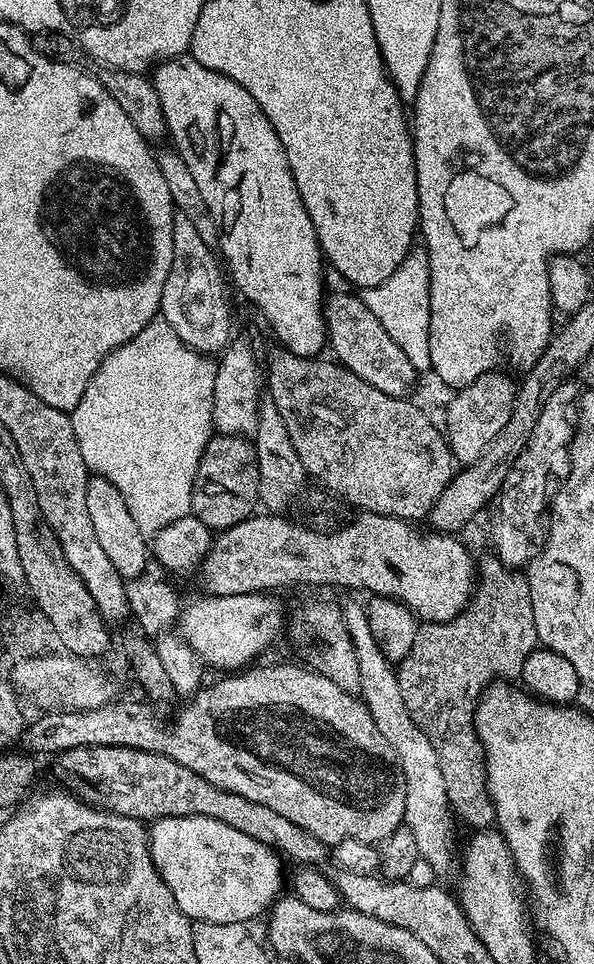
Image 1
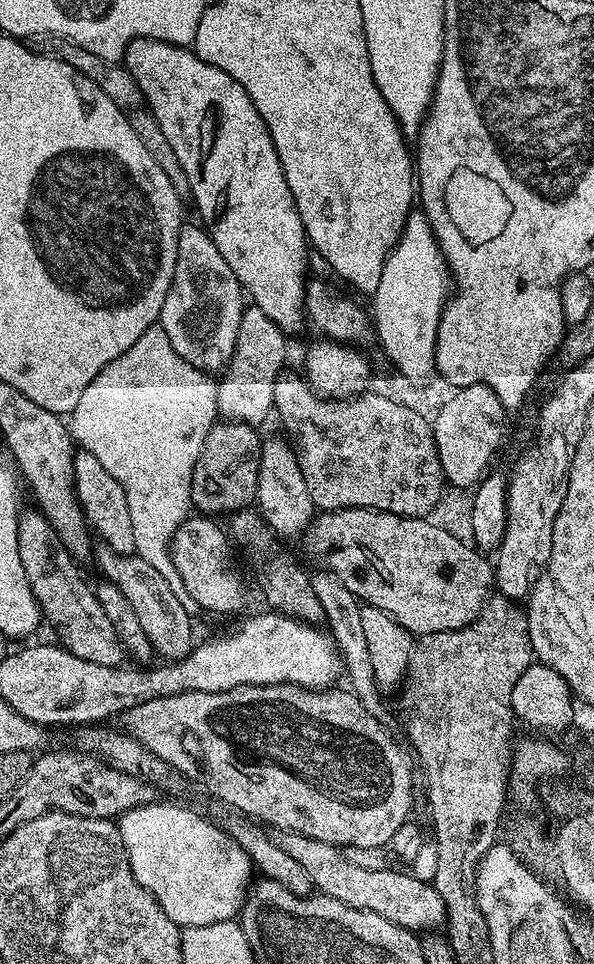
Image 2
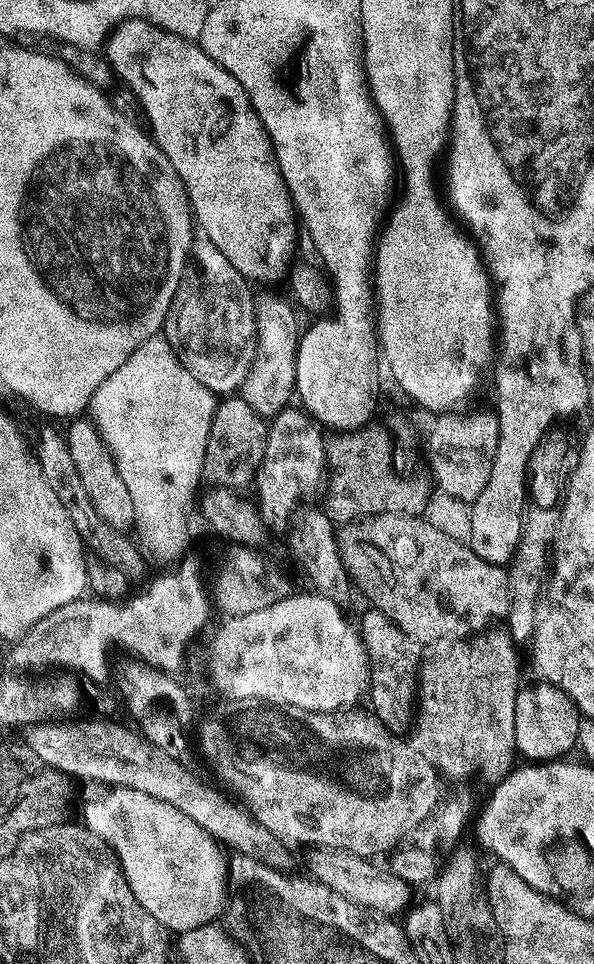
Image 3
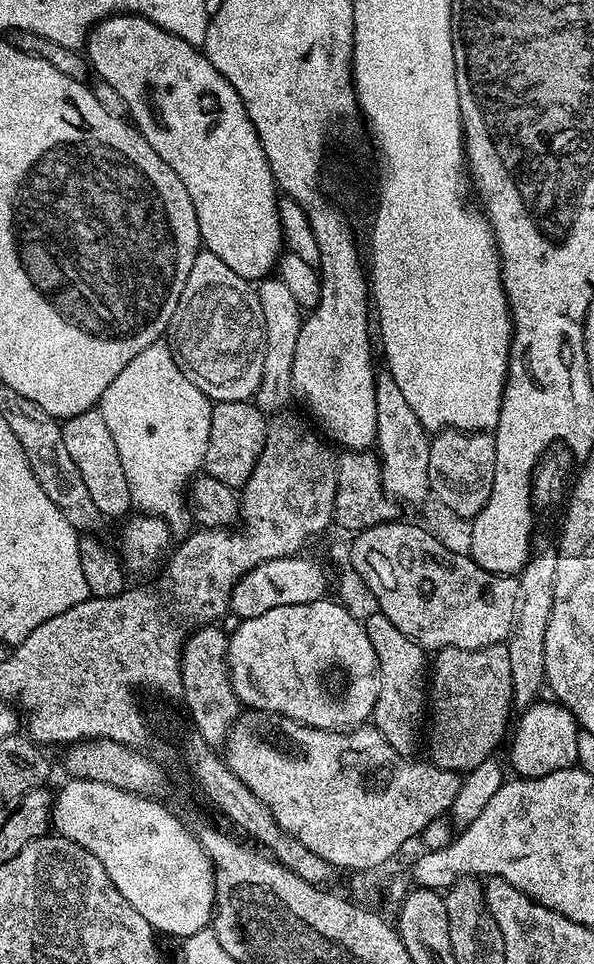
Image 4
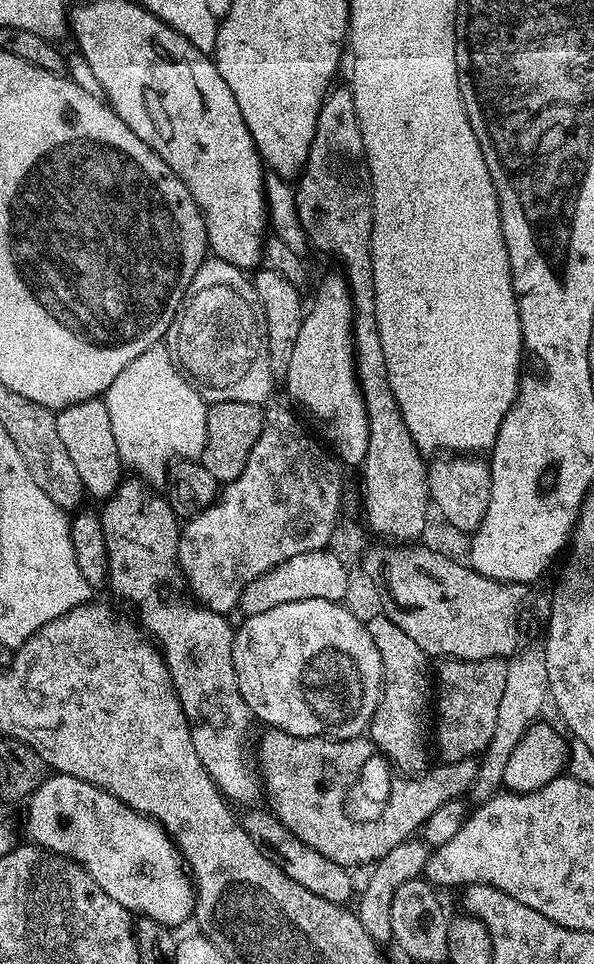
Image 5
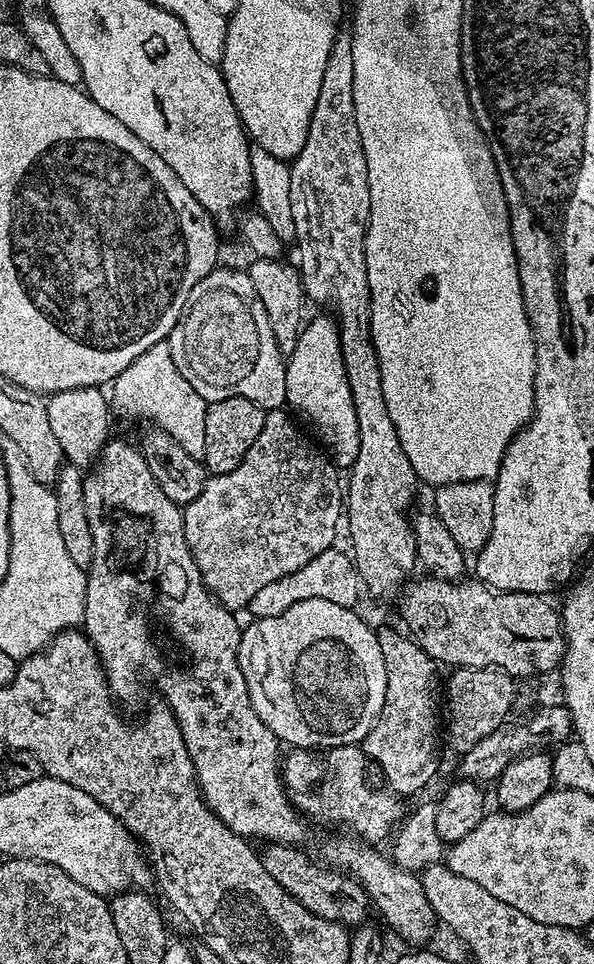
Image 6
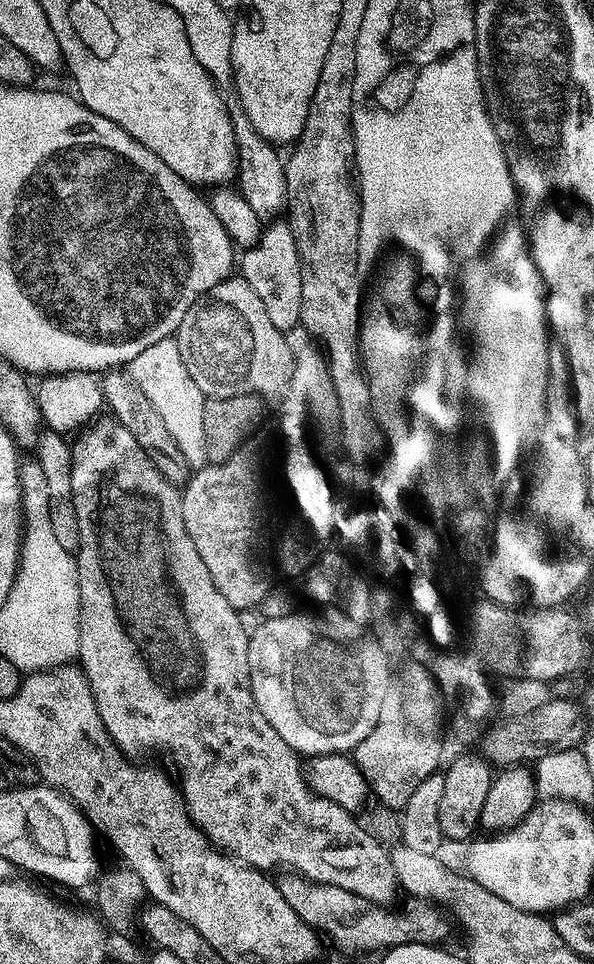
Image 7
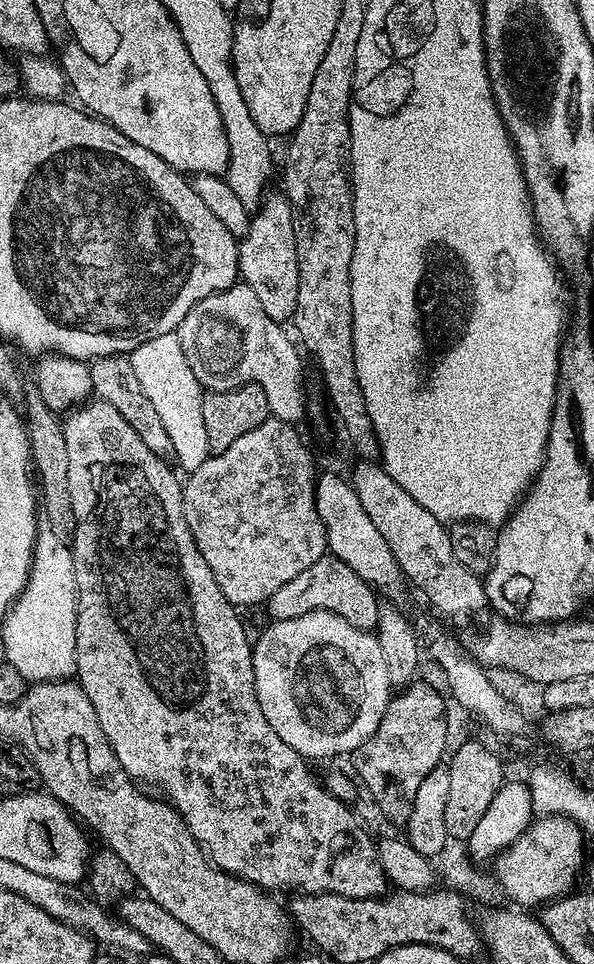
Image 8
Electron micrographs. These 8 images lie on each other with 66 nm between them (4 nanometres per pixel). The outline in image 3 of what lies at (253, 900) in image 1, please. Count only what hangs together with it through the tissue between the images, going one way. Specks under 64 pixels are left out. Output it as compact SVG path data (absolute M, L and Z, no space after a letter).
M115 787L105 800L96 800L93 804L88 804L84 808L83 823L88 823L87 831L94 832L105 840L107 847L111 849L117 860L120 861L120 867L124 869L124 877L130 886L130 890L134 890L134 898L138 898L138 902L142 902L142 906L150 914L154 914L154 918L158 918L158 922L163 928L168 929L169 933L179 934L189 932L203 924L211 924L221 919L222 913L225 911L230 895L228 890L228 870L229 861L224 860L226 855L225 849L220 841L215 840L210 834L206 834L206 830L202 830L202 826L198 826L198 822L194 822L194 818L186 818L186 814L182 814L182 810L174 810L174 806L170 806L170 802L162 802L158 798L150 798L150 794L142 794L142 790L130 790L129 788Z

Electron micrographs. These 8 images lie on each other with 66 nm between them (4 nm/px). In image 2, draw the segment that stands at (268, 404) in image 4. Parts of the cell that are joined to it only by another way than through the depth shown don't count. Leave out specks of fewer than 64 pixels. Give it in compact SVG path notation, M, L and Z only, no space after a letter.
M245 307L232 361L216 385L216 411L223 419L260 426L268 415L273 415L274 386L285 371L284 359L288 356L288 344L284 340L287 340L285 332L260 308Z

